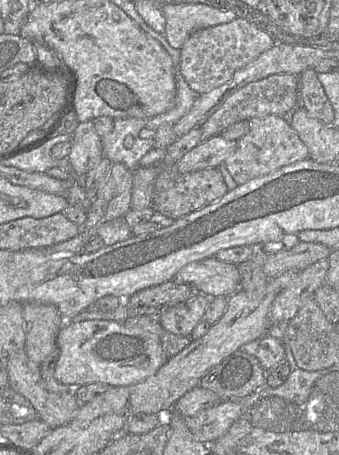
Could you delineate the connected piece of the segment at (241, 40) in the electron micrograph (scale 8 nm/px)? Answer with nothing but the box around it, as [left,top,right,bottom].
[180,18,277,94]

